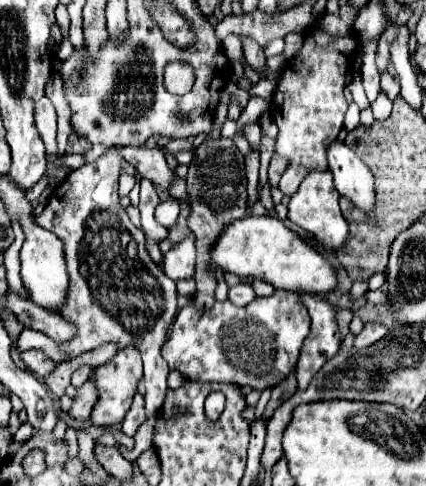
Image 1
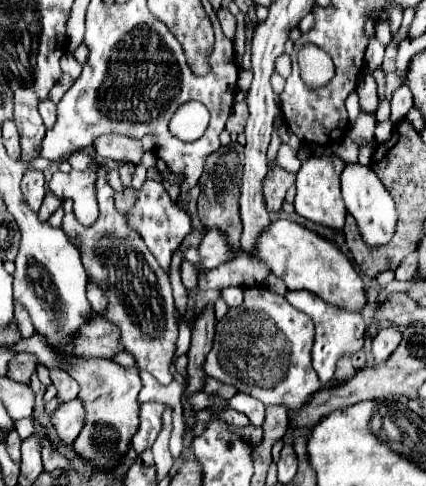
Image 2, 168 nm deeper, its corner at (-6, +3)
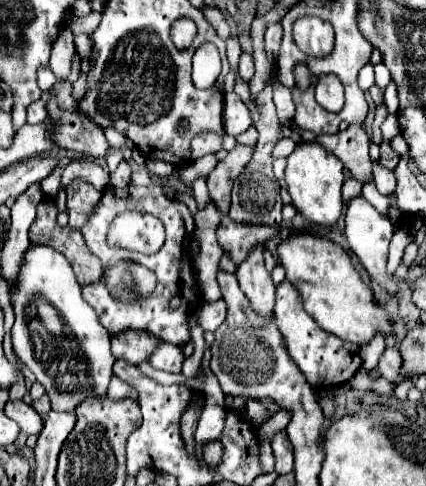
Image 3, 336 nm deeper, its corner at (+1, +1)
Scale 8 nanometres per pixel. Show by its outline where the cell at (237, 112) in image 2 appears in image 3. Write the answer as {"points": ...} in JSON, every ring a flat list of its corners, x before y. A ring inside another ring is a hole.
{"points":[[206,133,206,135,194,137,194,143,192,143,192,159,198,159,198,157,202,157,206,153,220,151,222,149,222,141,224,141,224,137,222,135,216,135,216,133]]}

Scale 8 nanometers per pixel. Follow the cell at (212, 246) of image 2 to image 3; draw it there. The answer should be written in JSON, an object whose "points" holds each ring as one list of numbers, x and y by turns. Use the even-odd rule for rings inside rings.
{"points":[[224,215,216,229,216,239,222,251,228,253,234,263,240,263,256,243,266,243,272,235,276,235,276,231,276,227,236,223,228,215]]}

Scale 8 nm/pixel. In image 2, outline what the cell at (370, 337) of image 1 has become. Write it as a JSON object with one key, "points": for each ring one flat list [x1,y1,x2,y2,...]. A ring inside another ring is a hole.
{"points":[[387,327,387,329,379,329,377,337,371,341,371,351,377,363,383,363,401,343,401,333,395,327]]}

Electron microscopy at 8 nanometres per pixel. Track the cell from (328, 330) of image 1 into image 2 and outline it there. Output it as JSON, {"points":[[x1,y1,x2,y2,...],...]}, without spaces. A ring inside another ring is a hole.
{"points":[[287,291,285,299,299,311,307,313,313,323,315,323,315,343,313,343,313,369,319,375,321,385,329,383,337,361,345,355,355,355,361,347,363,347,363,333,365,333,365,323,361,315,347,315,347,311,335,311,335,307,327,307,327,303,323,303,323,299,319,299,317,295,311,295,307,291]]}

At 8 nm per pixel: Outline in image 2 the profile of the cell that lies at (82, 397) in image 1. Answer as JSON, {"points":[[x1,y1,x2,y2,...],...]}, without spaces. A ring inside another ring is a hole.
{"points":[[73,399,59,405,51,417,51,423,59,435,59,441,71,445,83,429,83,403,79,403,79,399]]}

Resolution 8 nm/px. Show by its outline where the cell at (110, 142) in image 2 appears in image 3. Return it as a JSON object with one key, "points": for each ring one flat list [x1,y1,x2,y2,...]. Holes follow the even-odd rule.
{"points":[[76,55,74,61,72,61,72,73,70,73,70,77,68,77,66,81,56,81,56,85,52,87,54,93,56,93,56,97,46,105,50,119,56,123,56,129,54,129,52,137,54,137,54,141,56,141,60,147,64,147,64,149,72,149,72,151,82,153,82,155,88,155,88,157,104,157,104,155,110,151,110,145,108,145,106,137,104,137,102,127,98,127,96,123,92,123,92,121,86,119,84,115,74,113,76,101,74,101,72,95,70,95,70,91,72,91,70,83,78,79,78,75,80,75,78,71,80,71,80,59,78,59,78,55]]}

